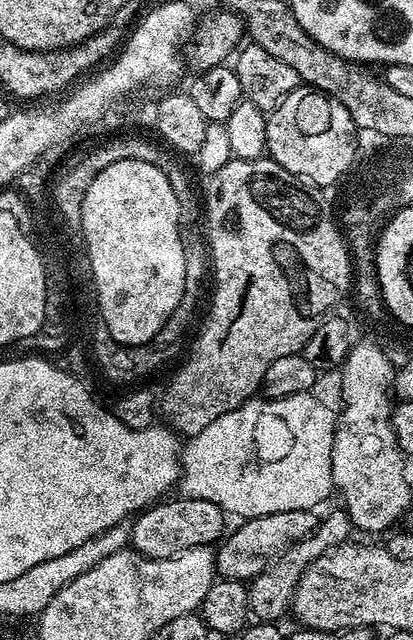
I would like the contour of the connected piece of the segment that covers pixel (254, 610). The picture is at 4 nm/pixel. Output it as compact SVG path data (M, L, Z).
M346 511L331 512L327 517L320 519L315 528L301 542L289 546L275 560L271 561L270 566L261 574L257 574L254 580L250 581L247 593L251 603L250 615L259 622L279 622L282 616L285 617L289 612L291 596L295 593L295 588L299 584L301 574L321 554L333 550L339 544L346 544L352 539L353 525Z

